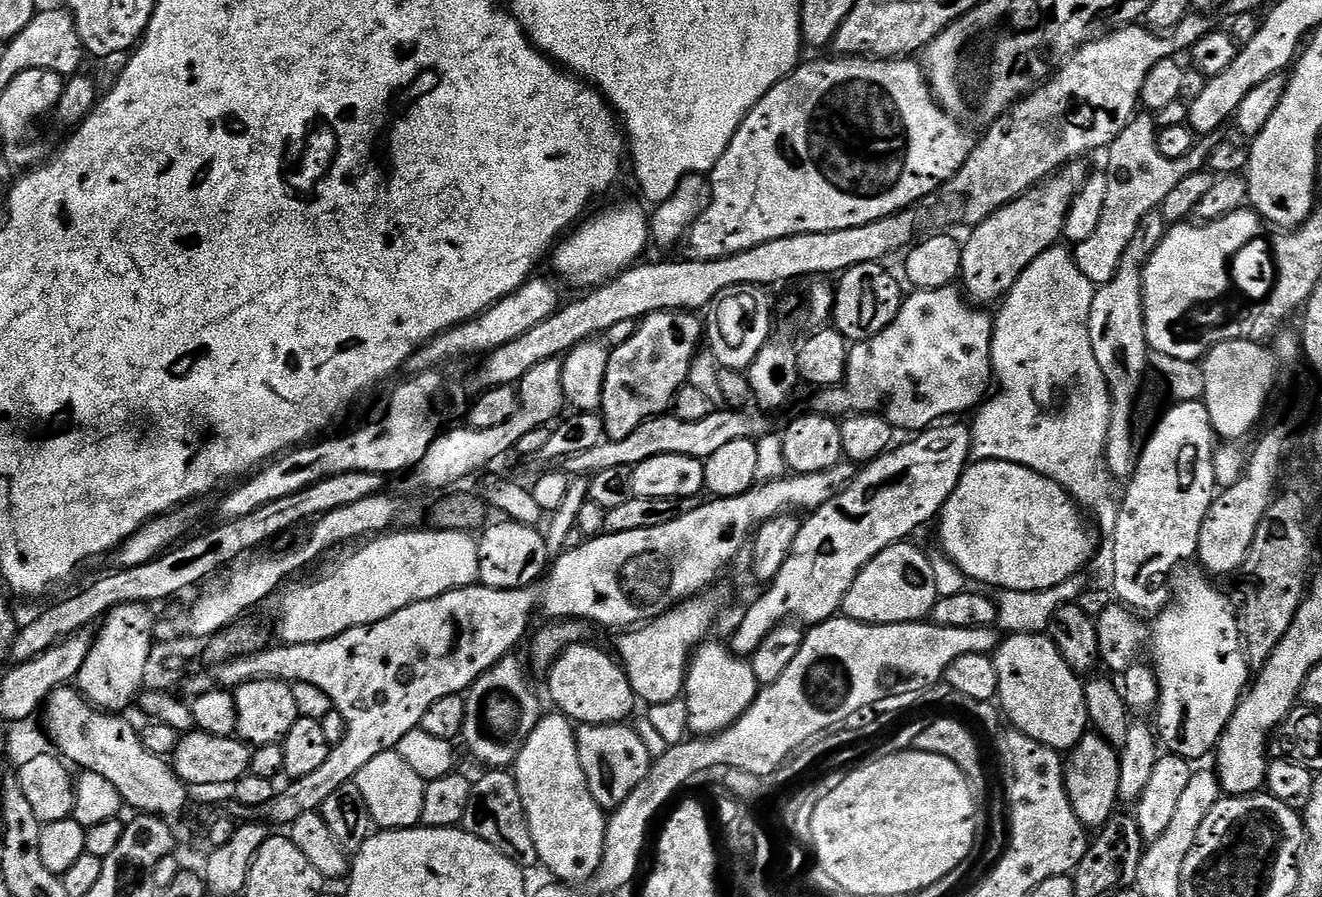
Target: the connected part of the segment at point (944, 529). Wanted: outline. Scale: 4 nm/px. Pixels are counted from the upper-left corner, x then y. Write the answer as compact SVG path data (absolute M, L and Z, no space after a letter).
M978 460L969 463L963 474L960 476L958 486L954 494L945 502L944 509L940 511L938 525L940 524L940 544L945 556L953 560L962 570L969 581L980 584L989 584L995 590L1005 592L1037 592L1038 590L1050 590L1050 586L1058 586L1058 582L1066 582L1066 578L1081 575L1085 571L1084 567L1092 560L1092 555L1096 552L1096 540L1092 537L1092 532L1088 529L1088 524L1084 521L1085 513L1081 511L1075 500L1069 496L1061 484L1055 484L1050 478L1030 470L1026 466L1018 466L1014 462L1002 462L1001 460Z

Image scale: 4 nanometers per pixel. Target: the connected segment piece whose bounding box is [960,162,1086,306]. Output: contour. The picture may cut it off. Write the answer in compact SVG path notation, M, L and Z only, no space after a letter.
M1072 162L1053 172L1047 180L1041 180L1035 188L1023 192L1016 200L1002 206L969 231L972 233L969 234L968 241L965 239L962 244L964 253L960 267L962 288L969 301L980 306L988 306L991 300L999 301L1007 296L1016 279L1020 277L1020 273L1026 270L1026 266L1030 266L1030 262L1034 262L1034 258L1038 258L1038 254L1053 247L1063 237L1066 214L1072 205L1072 199L1080 192L1080 186L1086 179L1086 171L1084 172L1084 168L1080 164L1083 163Z

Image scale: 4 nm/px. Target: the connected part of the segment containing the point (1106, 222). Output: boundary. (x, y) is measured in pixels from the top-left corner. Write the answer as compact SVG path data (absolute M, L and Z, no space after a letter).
M1148 110L1137 111L1126 130L1122 130L1122 134L1118 134L1118 138L1114 138L1114 142L1106 149L1108 181L1102 218L1098 218L1098 227L1094 229L1094 234L1090 234L1090 238L1074 248L1078 270L1082 270L1082 274L1086 274L1086 278L1090 278L1094 285L1106 286L1110 278L1116 276L1122 254L1126 254L1126 246L1130 246L1142 218L1157 211L1166 194L1170 194L1170 190L1174 190L1174 186L1178 186L1178 182L1182 182L1186 174L1201 171L1207 165L1208 155L1218 143L1215 135L1205 136L1197 139L1192 152L1182 158L1162 158L1156 145L1157 131L1153 113Z

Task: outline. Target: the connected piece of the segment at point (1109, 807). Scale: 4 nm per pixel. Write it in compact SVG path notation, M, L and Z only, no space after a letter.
M1094 732L1085 733L1083 739L1069 751L1065 759L1064 785L1075 816L1086 828L1099 828L1114 814L1114 806L1118 802L1119 769L1120 757L1117 749Z

